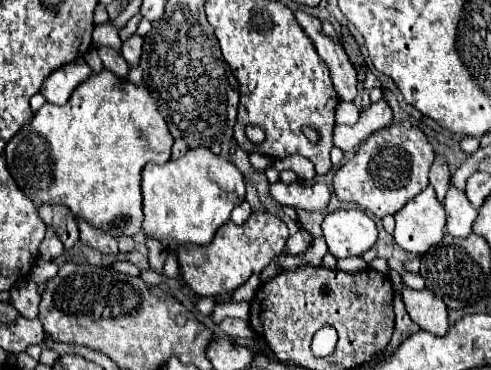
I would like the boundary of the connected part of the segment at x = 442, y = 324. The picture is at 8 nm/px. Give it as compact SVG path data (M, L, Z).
M390 271L390 277L392 277L394 289L402 291L404 305L406 305L406 311L412 317L412 321L416 325L420 325L420 329L430 331L436 337L444 337L450 327L446 303L442 299L438 299L434 293L430 293L428 289L424 289L424 291L408 289L406 285L402 285L402 277L394 271Z

